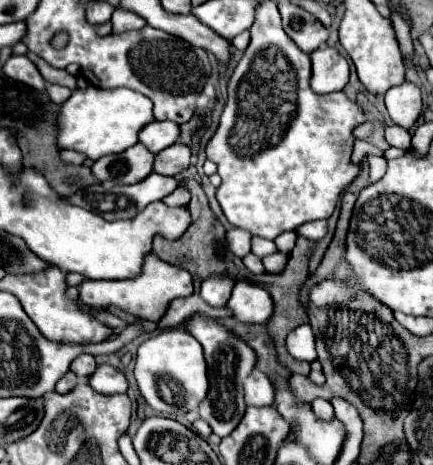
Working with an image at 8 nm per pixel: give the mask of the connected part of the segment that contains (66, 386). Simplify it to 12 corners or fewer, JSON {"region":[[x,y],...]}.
{"region":[[67,372],[55,386],[59,394],[71,392],[79,380]]}

